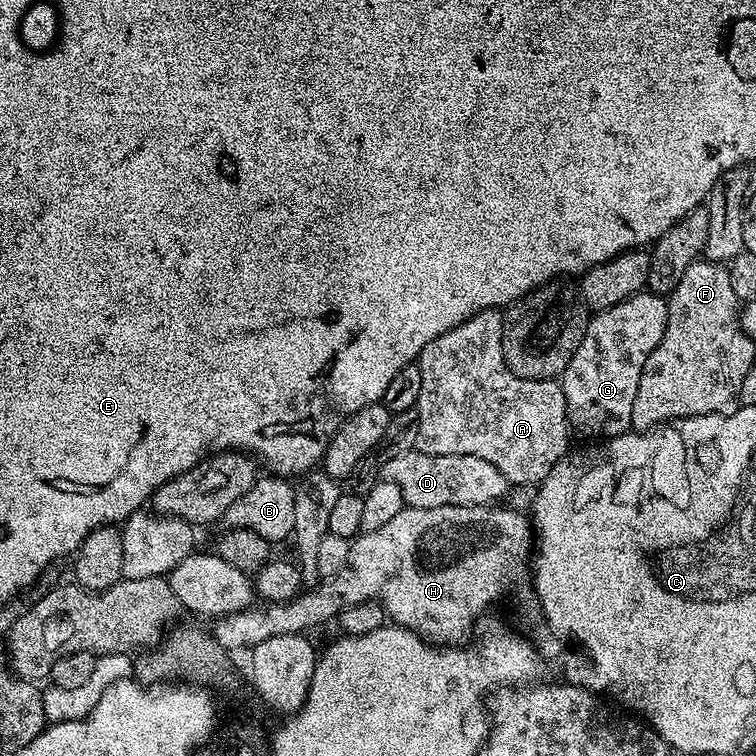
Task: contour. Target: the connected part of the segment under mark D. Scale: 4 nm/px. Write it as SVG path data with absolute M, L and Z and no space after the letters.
M415 450L390 458L382 473L383 479L394 482L402 490L405 505L410 508L430 506L482 506L495 505L508 494L506 474L474 454L422 454Z

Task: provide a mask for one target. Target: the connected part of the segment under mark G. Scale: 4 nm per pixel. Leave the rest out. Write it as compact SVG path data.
M643 291L626 298L626 302L618 302L618 306L610 306L610 310L595 313L586 326L586 334L574 350L574 358L566 366L564 375L558 382L562 386L562 394L566 398L566 414L568 426L573 433L585 436L588 442L607 442L622 436L632 428L632 411L634 410L634 394L638 394L638 378L642 378L642 366L646 366L646 358L662 342L662 334L668 321L668 302L665 297L654 292Z

